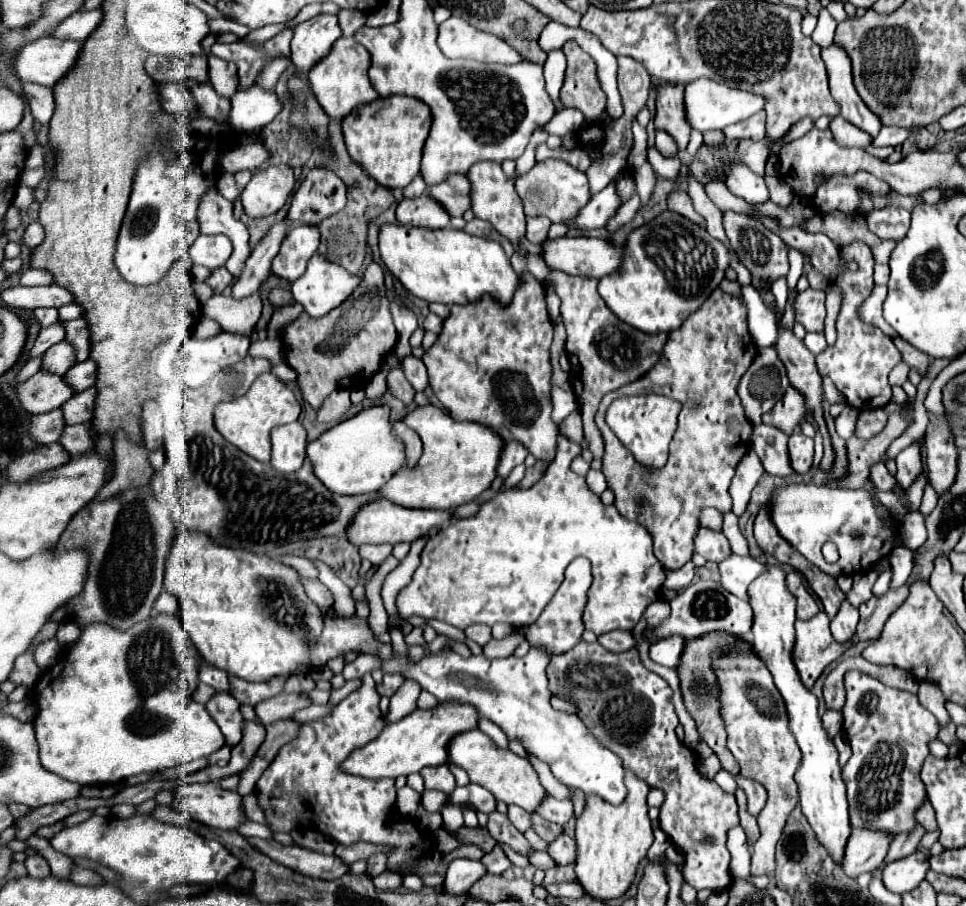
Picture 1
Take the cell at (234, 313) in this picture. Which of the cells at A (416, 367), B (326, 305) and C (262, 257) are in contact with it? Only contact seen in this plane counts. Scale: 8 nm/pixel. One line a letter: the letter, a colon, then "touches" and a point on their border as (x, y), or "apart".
A: apart
B: apart
C: touches (246, 297)

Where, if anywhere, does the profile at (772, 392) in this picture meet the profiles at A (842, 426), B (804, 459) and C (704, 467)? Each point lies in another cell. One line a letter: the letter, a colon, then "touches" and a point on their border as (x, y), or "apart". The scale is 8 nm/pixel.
A: apart
B: apart
C: touches (737, 392)

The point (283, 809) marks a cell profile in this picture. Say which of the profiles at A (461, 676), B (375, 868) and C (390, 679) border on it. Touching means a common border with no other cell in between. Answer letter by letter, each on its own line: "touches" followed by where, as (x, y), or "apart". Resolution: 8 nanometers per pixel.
A: touches (374, 654)
B: touches (386, 861)
C: touches (376, 691)

